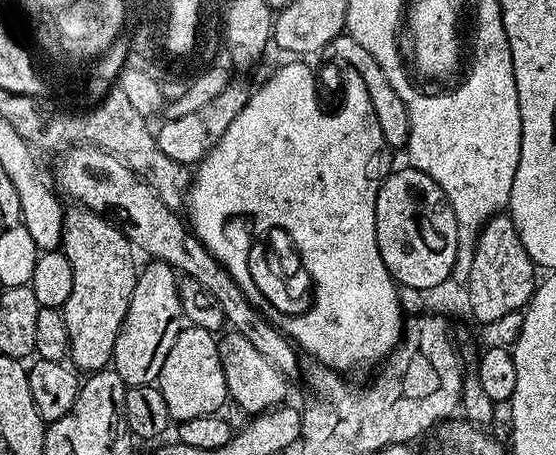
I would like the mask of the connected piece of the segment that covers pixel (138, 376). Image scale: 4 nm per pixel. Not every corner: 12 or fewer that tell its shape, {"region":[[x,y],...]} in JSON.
{"region":[[139,269],[111,363],[156,384],[185,323],[176,269]]}

